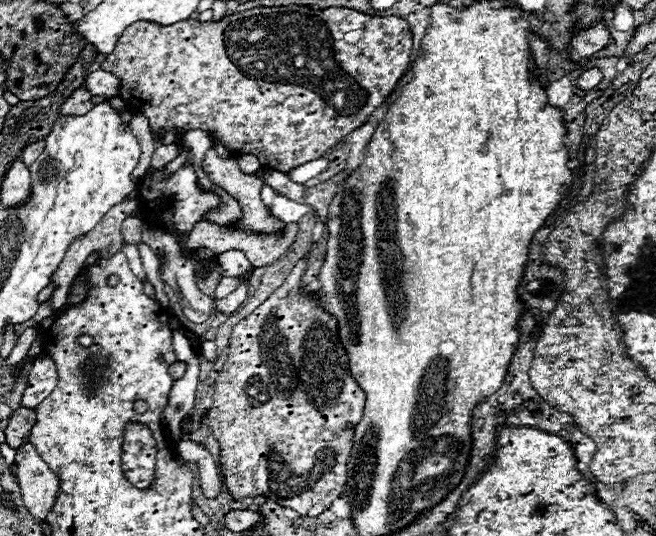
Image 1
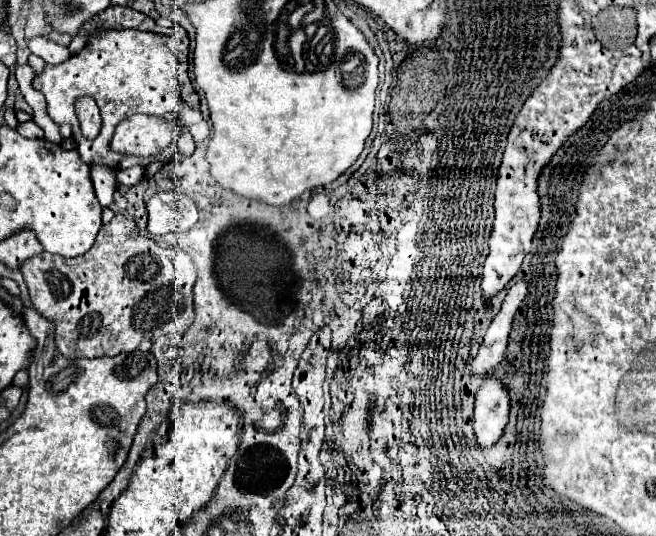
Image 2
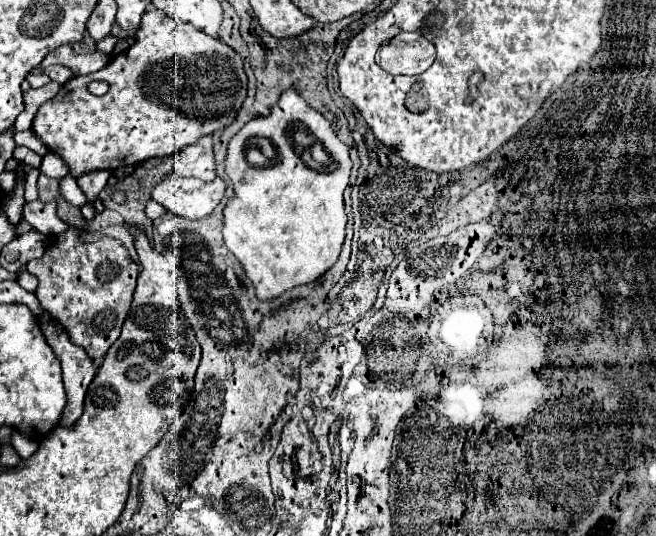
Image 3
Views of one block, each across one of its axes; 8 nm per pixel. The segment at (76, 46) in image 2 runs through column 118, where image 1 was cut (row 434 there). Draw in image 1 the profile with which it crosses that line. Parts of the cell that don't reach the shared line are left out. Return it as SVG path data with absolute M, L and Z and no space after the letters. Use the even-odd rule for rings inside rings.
M18 408L14 410L14 414L8 420L6 426L6 444L10 448L20 448L22 444L28 442L28 434L32 430L32 426L36 424L36 412L30 408Z

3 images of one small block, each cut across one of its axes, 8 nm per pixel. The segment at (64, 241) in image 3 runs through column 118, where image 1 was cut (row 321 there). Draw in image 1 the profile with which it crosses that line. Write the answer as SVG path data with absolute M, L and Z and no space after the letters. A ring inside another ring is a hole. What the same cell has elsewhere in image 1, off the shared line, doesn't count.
M302 258L294 266L294 270L288 274L286 282L266 302L262 302L248 318L244 318L240 324L234 326L232 336L230 336L228 356L226 356L226 362L224 362L224 366L220 370L220 376L216 378L214 392L212 392L212 408L208 408L208 414L204 416L204 424L212 430L214 438L220 442L220 452L222 452L220 454L220 468L222 468L222 472L226 476L226 486L228 486L230 494L236 500L242 500L246 496L266 496L266 498L272 498L276 504L280 504L284 508L300 512L300 516L318 516L340 496L340 492L342 492L342 488L346 484L346 460L350 456L350 446L352 446L352 438L354 438L354 426L362 418L366 396L358 388L356 380L350 374L350 368L348 368L348 362L346 362L348 360L346 358L346 350L340 344L338 334L336 334L336 320L316 306L314 294L300 290L300 278L302 278L304 270L306 270L306 258Z

